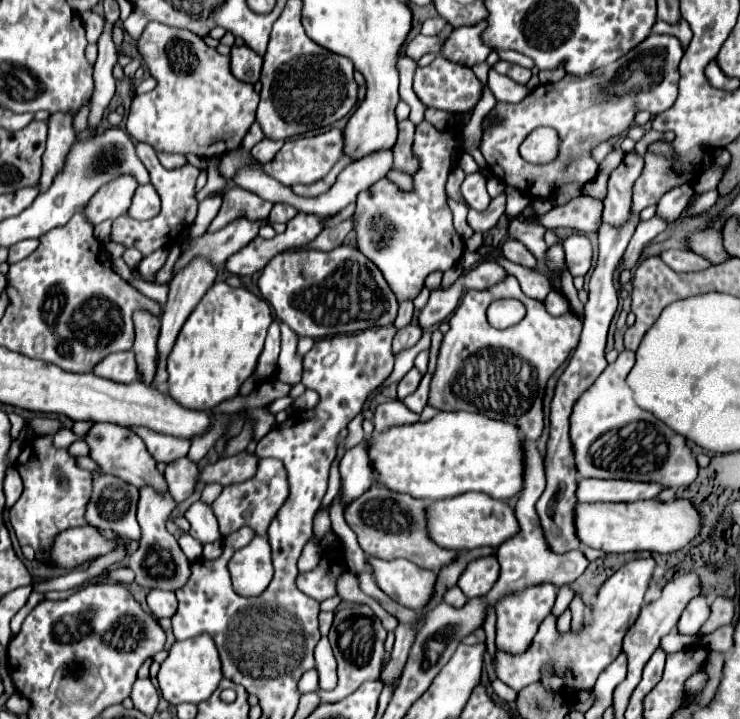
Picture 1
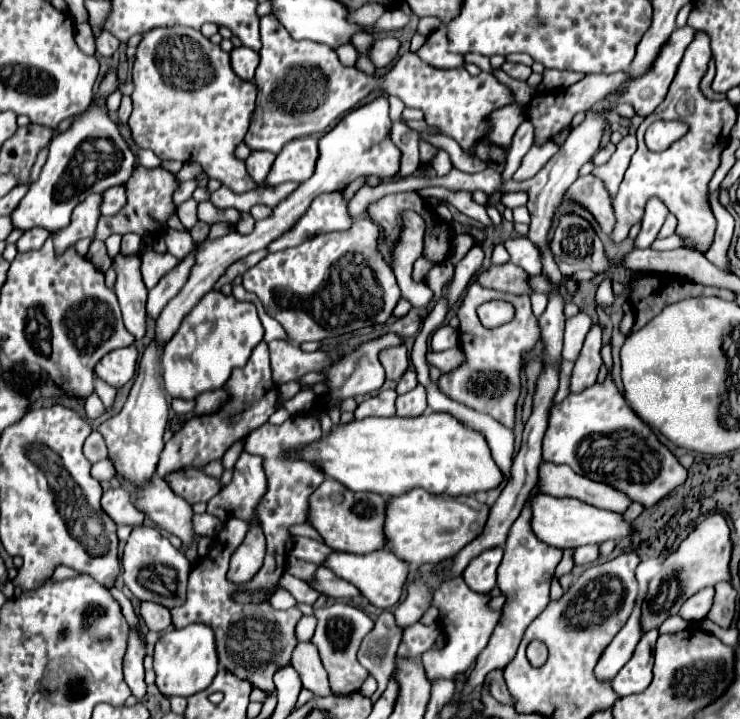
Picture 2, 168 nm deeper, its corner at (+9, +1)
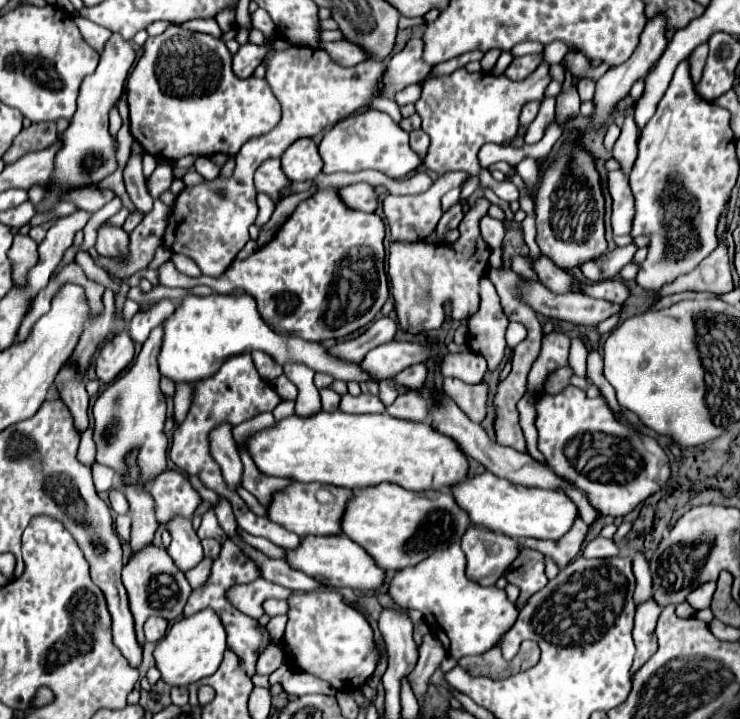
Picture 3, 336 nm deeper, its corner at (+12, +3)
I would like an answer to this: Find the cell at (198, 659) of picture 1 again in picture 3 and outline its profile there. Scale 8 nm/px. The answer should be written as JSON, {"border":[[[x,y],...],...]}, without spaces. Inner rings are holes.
{"border":[[[210,608],[198,612],[196,616],[188,616],[172,624],[166,636],[156,644],[154,660],[156,668],[162,674],[162,680],[170,686],[190,686],[206,676],[212,676],[222,662],[222,654],[226,650],[226,632],[218,618],[218,614]]]}

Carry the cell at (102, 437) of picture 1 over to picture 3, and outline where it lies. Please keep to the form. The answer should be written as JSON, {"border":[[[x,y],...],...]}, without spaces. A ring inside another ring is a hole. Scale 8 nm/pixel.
{"border":[[[174,516],[172,520],[168,520],[168,526],[164,528],[172,536],[168,554],[172,556],[176,566],[182,572],[194,568],[202,560],[202,546],[200,546],[200,538],[196,536],[196,530],[192,528],[192,522],[184,516]]]}

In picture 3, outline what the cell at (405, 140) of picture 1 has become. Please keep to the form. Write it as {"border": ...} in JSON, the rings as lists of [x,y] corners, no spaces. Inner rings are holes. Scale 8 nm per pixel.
{"border":[[[422,130],[410,132],[410,146],[412,146],[412,150],[420,156],[420,160],[426,158],[426,154],[428,154],[428,144],[430,144],[430,138],[428,138],[426,132],[422,132]]]}

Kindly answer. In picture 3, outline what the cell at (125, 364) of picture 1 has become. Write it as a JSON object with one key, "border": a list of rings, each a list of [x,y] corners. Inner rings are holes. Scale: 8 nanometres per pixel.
{"border":[[[120,332],[108,342],[96,358],[96,374],[104,384],[110,384],[134,358],[134,342],[126,332]]]}

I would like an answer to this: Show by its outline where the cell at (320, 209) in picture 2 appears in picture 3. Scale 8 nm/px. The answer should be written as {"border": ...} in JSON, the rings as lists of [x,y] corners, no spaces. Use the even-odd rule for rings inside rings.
{"border":[[[366,182],[344,186],[338,190],[338,196],[348,210],[360,210],[360,212],[374,212],[376,210],[376,192]]]}

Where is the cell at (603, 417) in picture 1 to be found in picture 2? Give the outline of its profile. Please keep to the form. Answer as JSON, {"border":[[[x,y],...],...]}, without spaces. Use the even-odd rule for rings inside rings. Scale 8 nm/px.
{"border":[[[611,376],[603,384],[585,388],[577,394],[569,394],[561,404],[555,404],[549,418],[549,428],[543,438],[543,460],[553,464],[567,464],[577,474],[587,476],[595,482],[603,482],[613,486],[615,490],[627,494],[631,502],[643,504],[643,508],[653,506],[663,496],[667,496],[673,488],[687,480],[687,470],[679,464],[679,460],[657,440],[651,428],[627,406],[625,398],[617,390]]]}

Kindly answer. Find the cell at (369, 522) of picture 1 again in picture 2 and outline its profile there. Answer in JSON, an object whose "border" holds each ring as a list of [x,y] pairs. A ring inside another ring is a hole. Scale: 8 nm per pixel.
{"border":[[[325,478],[325,482],[311,494],[307,524],[311,524],[323,542],[331,550],[353,552],[353,554],[367,554],[371,550],[383,548],[383,502],[385,498],[375,492],[351,492],[343,484]],[[331,492],[341,492],[345,500],[341,504],[333,504],[329,500]]]}

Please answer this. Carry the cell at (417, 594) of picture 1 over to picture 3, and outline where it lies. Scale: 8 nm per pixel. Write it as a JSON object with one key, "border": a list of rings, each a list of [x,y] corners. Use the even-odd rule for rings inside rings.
{"border":[[[306,536],[302,538],[302,544],[294,550],[286,550],[286,562],[292,568],[298,568],[320,582],[332,586],[332,588],[352,588],[360,594],[376,594],[384,586],[386,570],[382,570],[370,556],[364,552],[364,548],[356,546],[354,540],[348,540],[348,536]]]}

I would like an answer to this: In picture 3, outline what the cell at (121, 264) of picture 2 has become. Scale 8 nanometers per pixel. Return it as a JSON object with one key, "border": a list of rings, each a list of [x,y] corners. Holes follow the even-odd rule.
{"border":[[[100,226],[98,228],[98,240],[96,240],[96,250],[100,256],[118,260],[128,256],[128,244],[130,238],[122,228],[114,226]]]}

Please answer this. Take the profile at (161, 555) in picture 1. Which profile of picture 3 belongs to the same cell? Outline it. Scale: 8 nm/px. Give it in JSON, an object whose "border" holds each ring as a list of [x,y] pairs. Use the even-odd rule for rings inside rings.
{"border":[[[150,544],[148,548],[142,548],[140,552],[132,552],[130,560],[122,568],[122,582],[128,590],[130,598],[130,610],[134,614],[136,622],[136,636],[140,644],[144,644],[144,632],[142,626],[148,616],[162,616],[166,620],[174,620],[182,616],[184,604],[192,592],[186,576],[176,568],[172,558],[168,556],[166,548],[158,548],[156,544]]]}

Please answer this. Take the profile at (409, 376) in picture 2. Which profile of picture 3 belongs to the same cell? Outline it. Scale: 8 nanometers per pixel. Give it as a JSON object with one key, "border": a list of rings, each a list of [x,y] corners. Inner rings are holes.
{"border":[[[414,364],[410,368],[404,368],[404,372],[398,372],[394,376],[396,384],[400,388],[420,388],[426,378],[426,366],[424,364]]]}

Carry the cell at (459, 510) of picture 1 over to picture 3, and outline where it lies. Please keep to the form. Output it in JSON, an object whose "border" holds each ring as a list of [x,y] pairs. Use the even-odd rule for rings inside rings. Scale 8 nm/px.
{"border":[[[388,482],[356,492],[342,520],[342,532],[360,544],[384,570],[402,570],[420,564],[432,552],[458,544],[468,526],[468,512],[452,500],[450,492],[412,492]]]}

